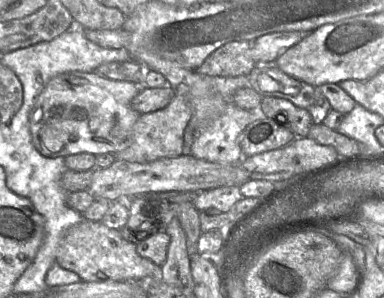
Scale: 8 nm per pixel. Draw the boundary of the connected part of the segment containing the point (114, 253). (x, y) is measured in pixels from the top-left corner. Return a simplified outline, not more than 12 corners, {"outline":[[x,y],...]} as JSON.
{"outline":[[86,219],[55,259],[83,282],[153,281],[160,267]]}

